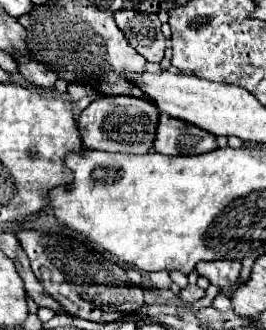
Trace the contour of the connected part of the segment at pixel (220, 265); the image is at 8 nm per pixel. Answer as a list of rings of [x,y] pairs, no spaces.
[[[214,260],[198,262],[196,270],[200,276],[208,278],[210,284],[218,286],[222,292],[232,292],[240,280],[240,262],[238,260]]]

